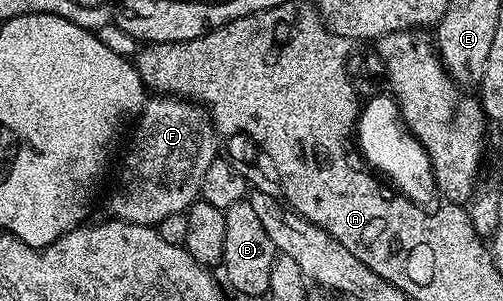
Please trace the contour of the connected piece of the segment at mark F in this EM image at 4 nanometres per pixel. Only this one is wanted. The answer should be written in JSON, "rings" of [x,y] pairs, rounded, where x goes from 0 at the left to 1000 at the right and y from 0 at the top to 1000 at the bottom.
{"rings":[[[350,319],[298,322],[262,432],[264,462],[256,472],[249,542],[241,551],[241,595],[233,605],[233,635],[217,658],[217,698],[225,708],[219,714],[235,738],[310,754],[312,741],[332,731],[332,718],[366,711],[394,668],[400,608],[412,585],[412,558],[419,558],[419,545],[435,518],[435,462],[416,392],[416,369],[408,355],[376,336],[374,326]]]}

